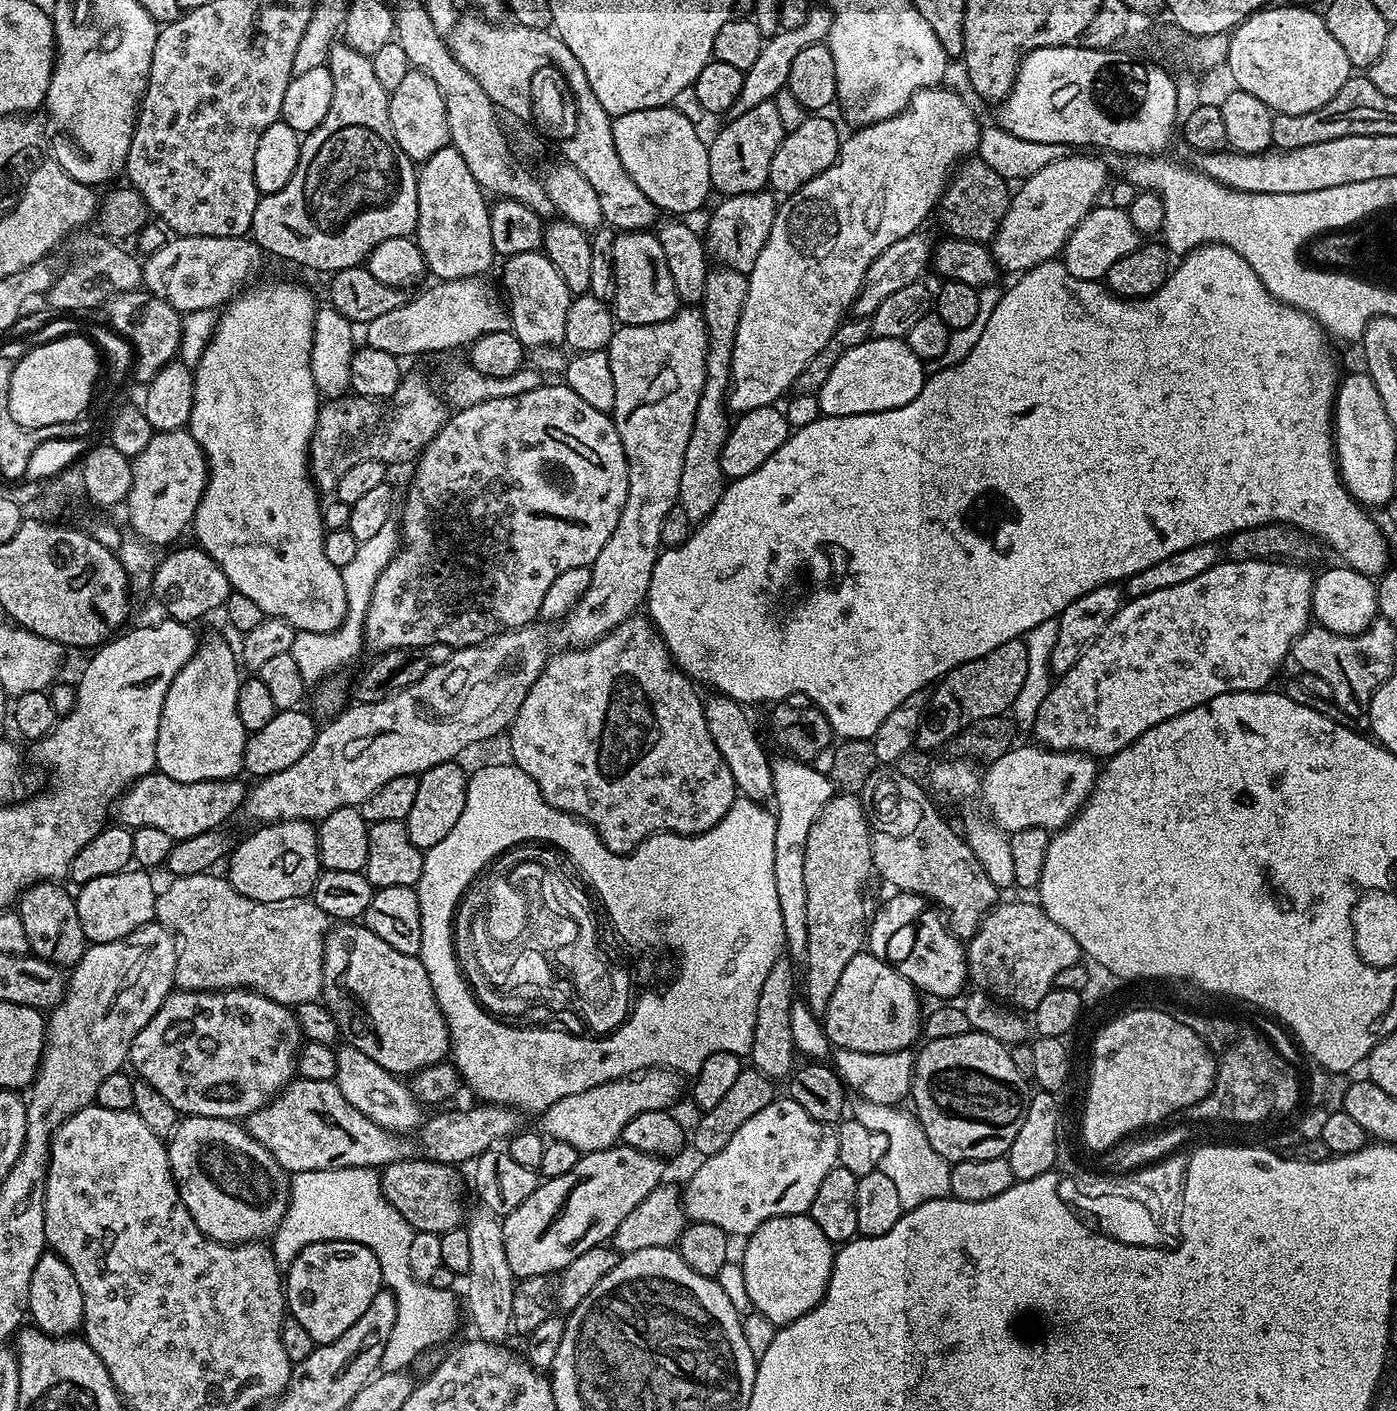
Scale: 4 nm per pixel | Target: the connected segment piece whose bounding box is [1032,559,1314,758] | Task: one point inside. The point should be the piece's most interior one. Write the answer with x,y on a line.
1229,630

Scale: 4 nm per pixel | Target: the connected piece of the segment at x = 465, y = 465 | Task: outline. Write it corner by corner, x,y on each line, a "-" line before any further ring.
544,382
540,388
530,390
526,394
518,394
509,400
506,398
494,398
486,402
478,402
478,406
470,406
469,408
453,411
445,419
443,426
437,430
436,437
420,453
414,467
416,467
416,473
413,474
412,481
408,484
408,493
404,496
404,513
398,516
402,547
396,553
395,558
386,566
386,570
382,570
382,574
378,574
378,582
374,582
374,594
370,594
370,608
366,610
364,642
369,649
373,648
371,651
376,654
389,652
395,648
427,650
432,644
436,643
445,643
446,646
450,646
453,650
469,648
475,644
485,644
491,636
497,636
503,632
511,632
513,628
525,628
528,624
533,623
540,616
542,598
546,598
546,590
550,590
550,585
553,584
554,578
558,578
558,574
566,574
566,570
588,568
596,561
598,554
602,554
602,546
606,546
606,542
610,542
610,534
614,534
614,526
618,526
618,518
622,514
622,506
626,506
626,494
628,493
628,463
626,462
626,454
622,450
622,438
616,429
615,419
609,413
594,410
594,406
589,406
586,402
582,402
582,398
578,398
578,394
574,394
574,390
570,390
568,385
563,382
557,382
557,384

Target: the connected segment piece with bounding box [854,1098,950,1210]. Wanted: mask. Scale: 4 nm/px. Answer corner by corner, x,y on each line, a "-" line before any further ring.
856,1100
854,1119
862,1122
869,1130
878,1130
888,1135
886,1154
882,1158
879,1171
891,1178
898,1189
898,1199
905,1210
917,1208
931,1200
945,1199
950,1193
950,1164
930,1146
930,1138
922,1130
919,1120
911,1111
903,1112
903,1107
879,1105
868,1100

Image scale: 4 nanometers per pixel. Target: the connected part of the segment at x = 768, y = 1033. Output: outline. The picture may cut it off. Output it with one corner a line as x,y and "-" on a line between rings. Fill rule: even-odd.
787,955
779,956
774,966
770,966
770,974
766,974
766,982
762,982
762,990
758,994
758,1014
754,1018
754,1042
750,1064
756,1071
769,1078
787,1077
798,1060
793,1031
790,1030
790,1014
794,1003
792,987
795,984
797,987
798,984
797,977
796,980
792,977
792,967
793,961

